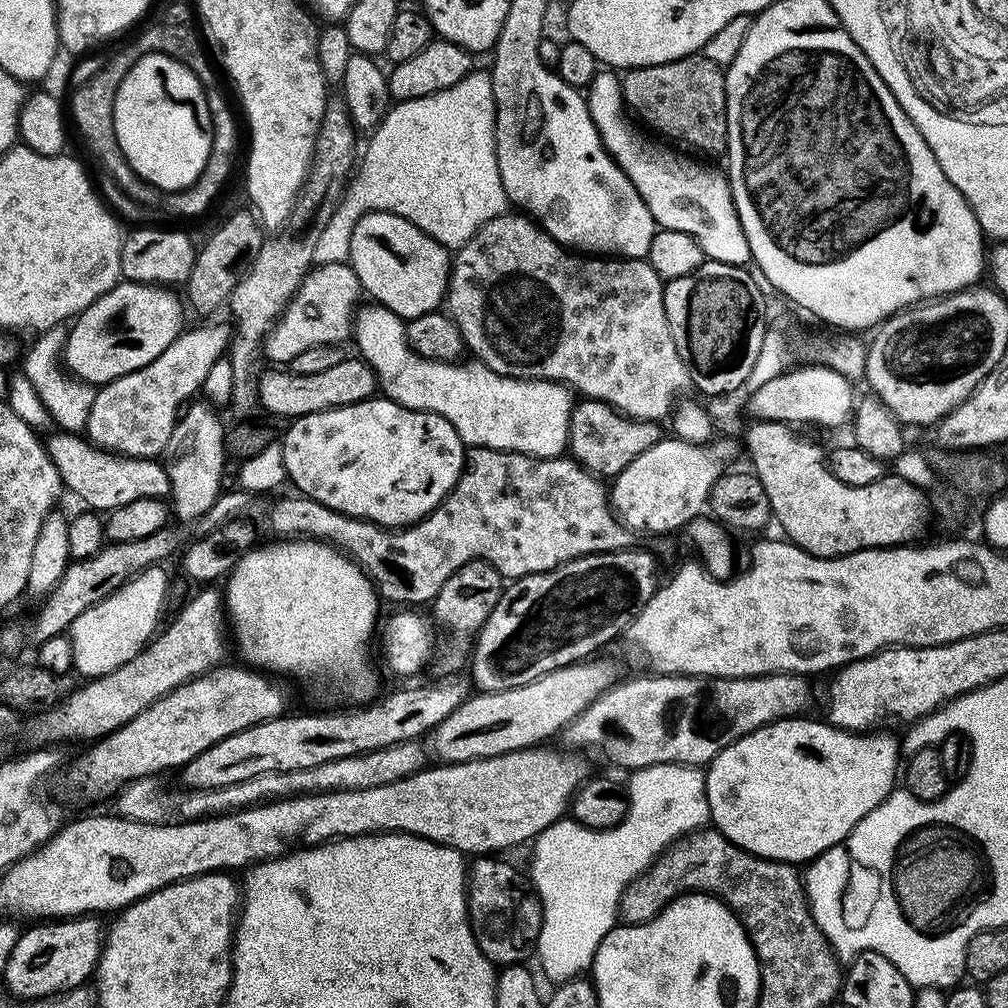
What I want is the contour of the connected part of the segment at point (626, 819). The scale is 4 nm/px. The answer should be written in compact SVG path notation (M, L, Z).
M655 764L649 768L638 768L631 773L632 776L628 780L628 792L626 791L626 807L624 816L613 828L588 828L584 824L577 824L575 819L561 818L556 823L550 825L546 830L542 830L536 837L532 848L532 872L530 871L530 880L534 885L536 894L540 898L540 909L542 910L542 922L540 923L540 933L536 939L535 955L540 955L540 968L552 980L560 980L556 982L568 982L580 971L591 969L592 959L598 950L598 946L602 942L602 938L606 938L606 934L617 923L618 909L620 899L626 890L626 886L634 877L645 872L647 868L656 861L664 849L672 845L673 840L679 840L681 836L693 831L699 830L709 823L708 802L704 799L704 778L705 773L699 767L690 764Z

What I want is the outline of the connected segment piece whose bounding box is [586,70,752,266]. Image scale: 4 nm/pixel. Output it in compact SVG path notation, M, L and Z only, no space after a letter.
M600 70L586 89L590 116L612 160L634 182L634 190L642 194L642 202L646 202L660 228L682 230L694 236L709 261L747 265L752 260L752 251L732 201L727 175L721 169L719 172L716 168L703 168L696 160L675 156L670 149L663 148L668 147L663 143L651 144L639 132L637 121L624 103L620 81L615 71Z

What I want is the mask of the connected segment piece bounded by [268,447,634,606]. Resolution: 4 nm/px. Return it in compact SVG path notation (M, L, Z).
M469 447L464 457L464 470L461 472L456 487L448 493L448 496L430 514L426 514L417 524L409 524L406 528L384 528L381 524L375 524L369 520L360 520L356 516L347 516L341 512L330 510L318 502L308 499L307 496L291 494L284 496L268 512L268 524L276 531L275 535L280 538L311 538L313 540L323 540L332 545L333 548L340 549L344 555L360 567L368 579L376 585L377 593L385 601L393 600L396 606L420 606L432 602L442 588L442 584L450 578L452 572L459 567L465 566L471 560L485 560L494 566L504 578L515 578L518 576L529 576L539 572L548 572L551 568L556 568L559 564L570 562L579 556L589 556L595 552L617 552L620 548L631 548L634 544L634 536L629 529L625 528L616 519L610 507L610 492L605 481L601 477L593 474L589 469L583 468L571 458L553 458L543 460L537 456L527 456L521 452L503 452L497 448L474 448Z

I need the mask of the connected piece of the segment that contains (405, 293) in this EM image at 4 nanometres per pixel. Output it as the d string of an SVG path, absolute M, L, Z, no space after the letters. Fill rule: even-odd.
M368 212L364 217L358 221L354 226L354 230L350 234L350 254L347 258L347 263L352 265L354 274L358 274L358 282L361 289L365 293L368 292L375 303L380 304L383 308L388 308L394 314L398 314L405 321L412 321L414 318L418 318L422 314L427 312L437 311L445 303L448 295L448 278L452 275L452 262L453 257L450 255L449 249L443 248L434 238L430 238L422 230L418 230L418 226L414 226L414 222L406 222L406 218L402 218L398 214L390 214L389 212Z

